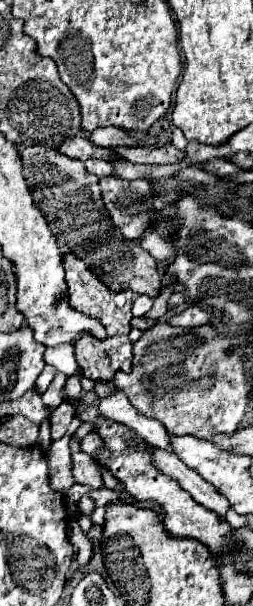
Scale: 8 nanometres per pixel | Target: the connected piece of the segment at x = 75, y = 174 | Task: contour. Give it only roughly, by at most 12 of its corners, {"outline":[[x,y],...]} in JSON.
{"outline":[[20,148],[62,250],[114,292],[158,298],[156,262],[104,210],[100,178]]}

